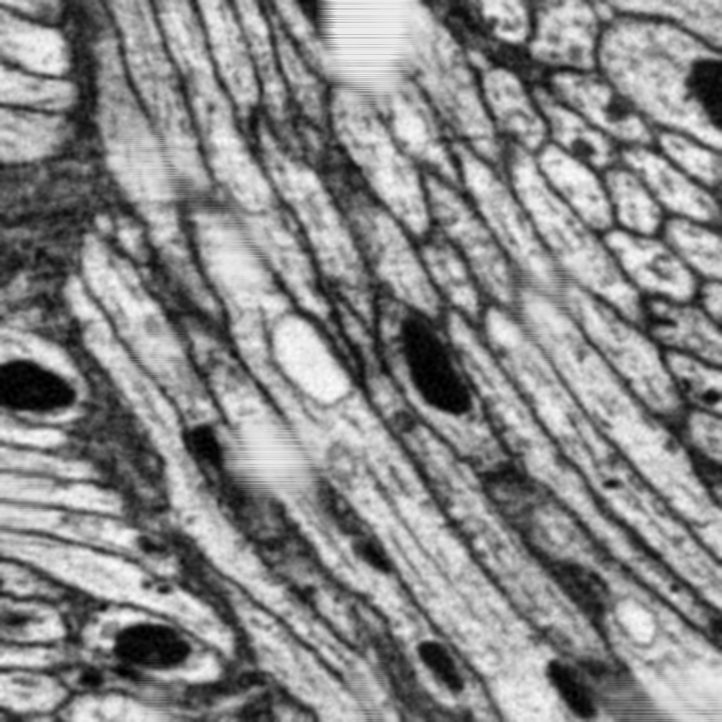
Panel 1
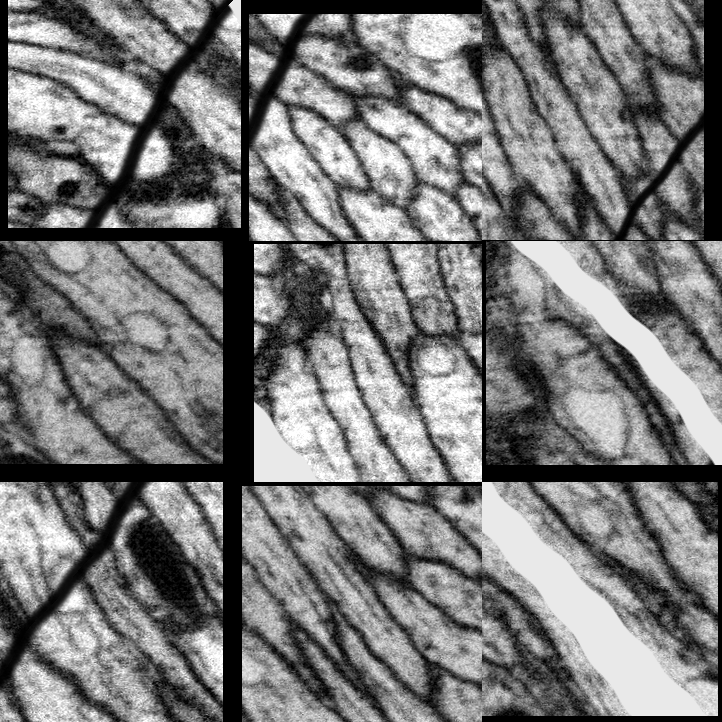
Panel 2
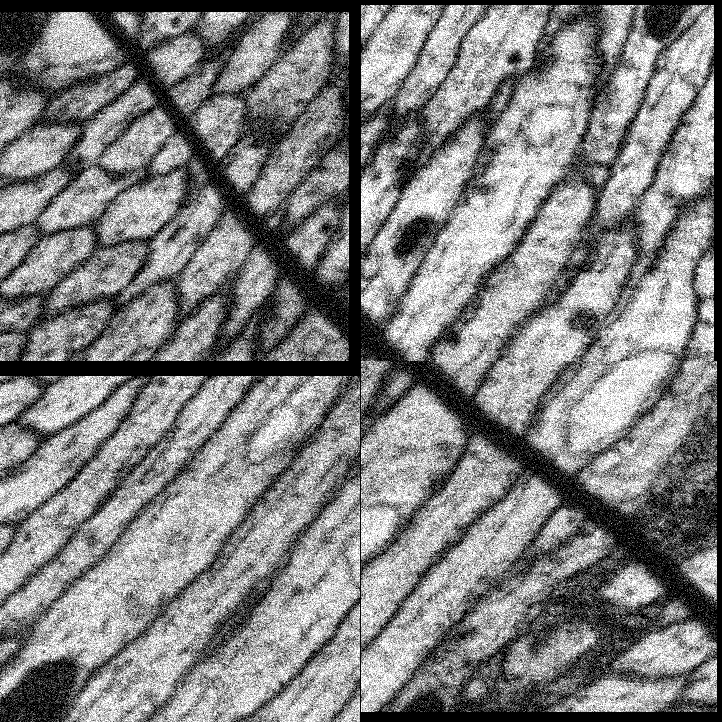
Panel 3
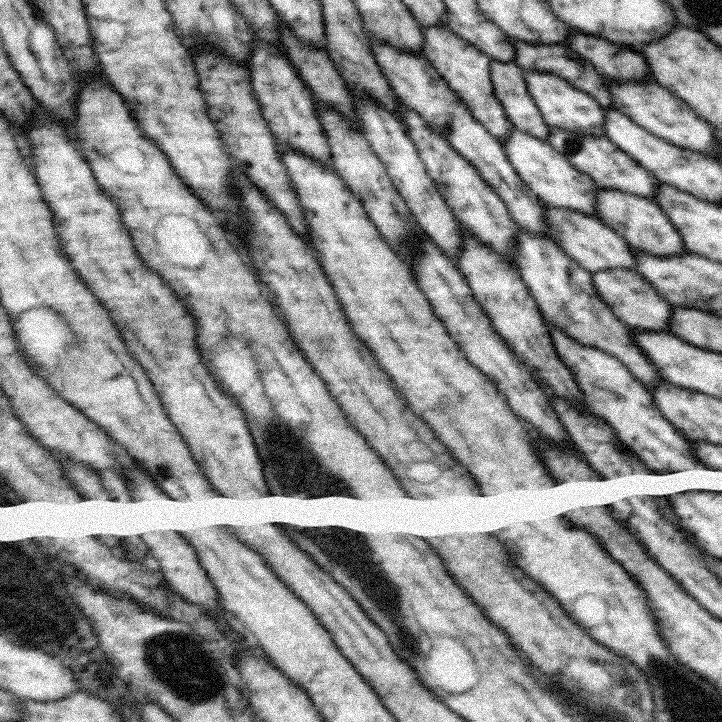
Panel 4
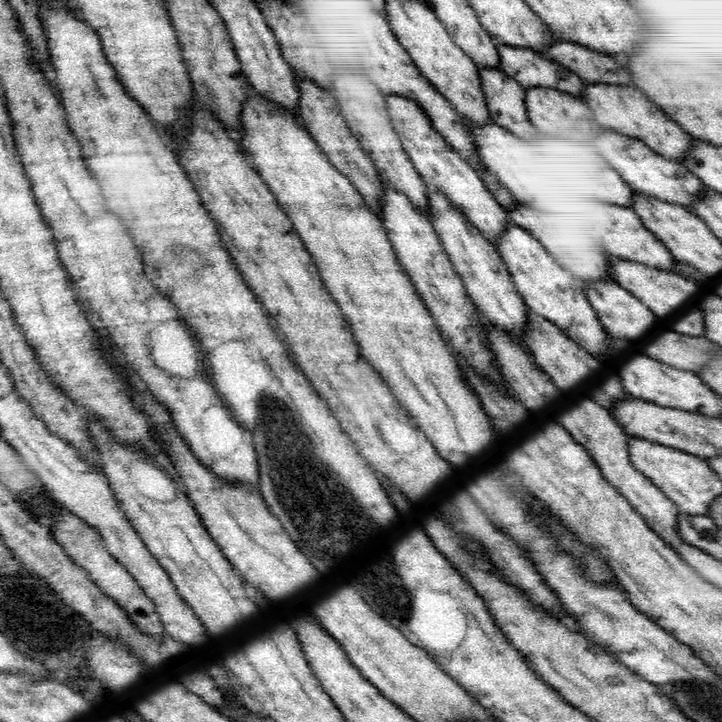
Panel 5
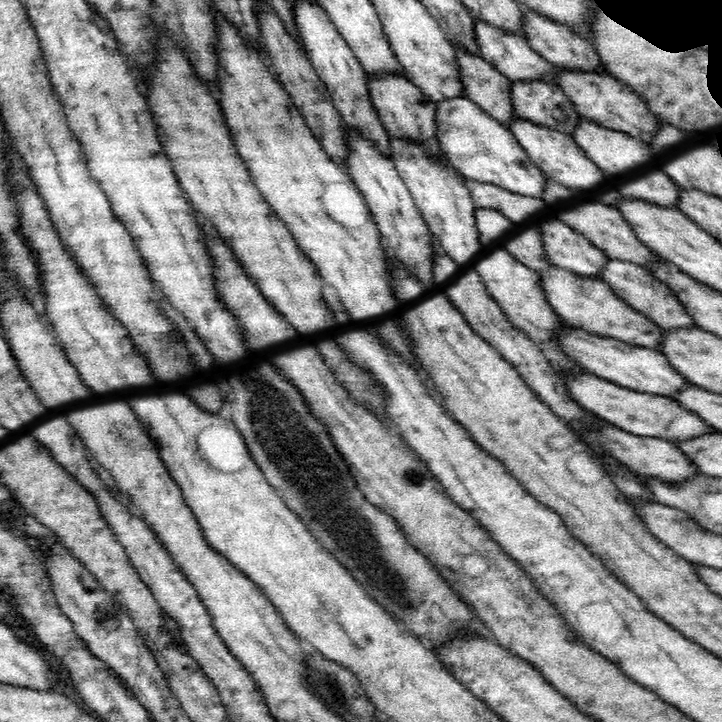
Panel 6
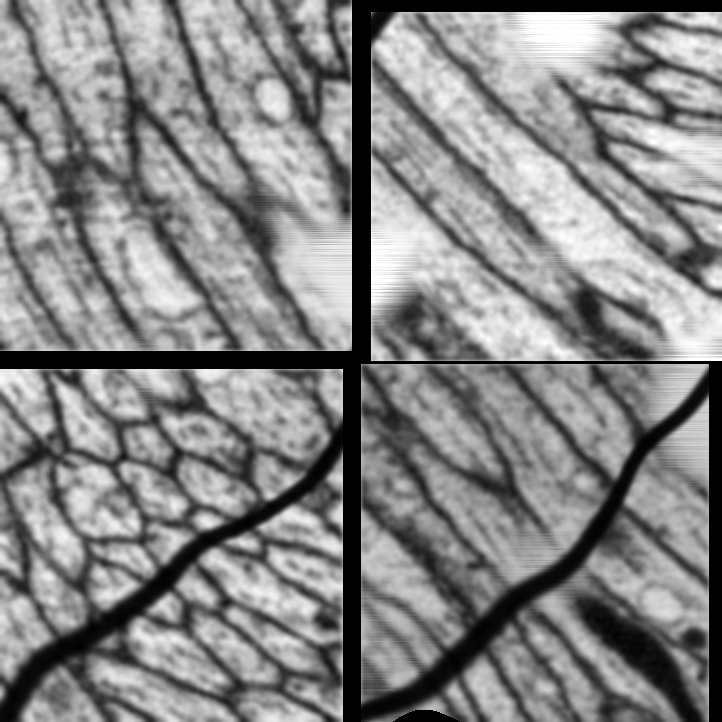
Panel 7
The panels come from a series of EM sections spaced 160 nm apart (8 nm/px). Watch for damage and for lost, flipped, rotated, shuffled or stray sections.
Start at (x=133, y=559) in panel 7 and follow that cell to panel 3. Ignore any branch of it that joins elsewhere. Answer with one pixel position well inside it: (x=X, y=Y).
(x=106, y=273)

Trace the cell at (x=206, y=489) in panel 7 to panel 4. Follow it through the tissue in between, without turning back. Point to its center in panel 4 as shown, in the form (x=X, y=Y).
(x=695, y=173)

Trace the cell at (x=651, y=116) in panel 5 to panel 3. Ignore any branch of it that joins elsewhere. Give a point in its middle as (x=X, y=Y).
(x=39, y=150)

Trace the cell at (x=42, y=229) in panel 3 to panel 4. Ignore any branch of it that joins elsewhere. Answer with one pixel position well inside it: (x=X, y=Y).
(x=607, y=165)

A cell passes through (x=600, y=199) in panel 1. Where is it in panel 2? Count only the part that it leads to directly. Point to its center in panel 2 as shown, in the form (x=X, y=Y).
(x=326, y=145)

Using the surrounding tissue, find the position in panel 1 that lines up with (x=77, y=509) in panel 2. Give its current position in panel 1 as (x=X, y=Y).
(x=304, y=272)

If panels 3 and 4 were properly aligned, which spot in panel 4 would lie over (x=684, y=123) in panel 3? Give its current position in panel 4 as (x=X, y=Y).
(x=20, y=102)

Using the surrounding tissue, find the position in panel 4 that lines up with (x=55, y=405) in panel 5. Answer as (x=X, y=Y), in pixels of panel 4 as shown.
(x=45, y=374)

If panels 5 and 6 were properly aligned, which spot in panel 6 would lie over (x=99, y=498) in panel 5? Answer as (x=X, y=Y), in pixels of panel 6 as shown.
(x=80, y=464)

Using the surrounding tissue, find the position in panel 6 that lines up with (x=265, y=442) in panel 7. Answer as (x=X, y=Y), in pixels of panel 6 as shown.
(x=640, y=82)

